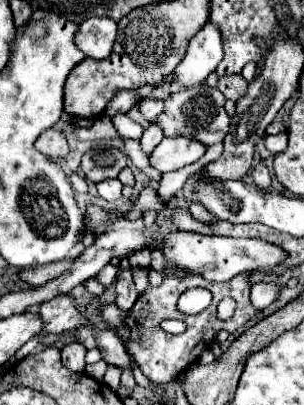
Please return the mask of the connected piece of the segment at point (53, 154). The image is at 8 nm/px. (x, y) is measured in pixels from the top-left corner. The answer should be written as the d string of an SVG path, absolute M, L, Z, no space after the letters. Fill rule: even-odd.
M45 130L37 142L35 142L35 148L47 156L49 160L63 160L67 158L69 154L69 146L67 146L67 140L65 140L65 134L61 130Z

